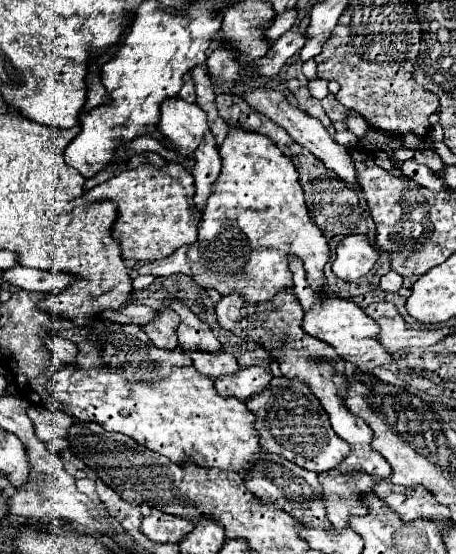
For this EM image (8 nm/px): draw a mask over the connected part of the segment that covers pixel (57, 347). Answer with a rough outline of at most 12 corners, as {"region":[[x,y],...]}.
{"region":[[48,338],[48,348],[58,362],[72,364],[78,352],[72,342]]}

